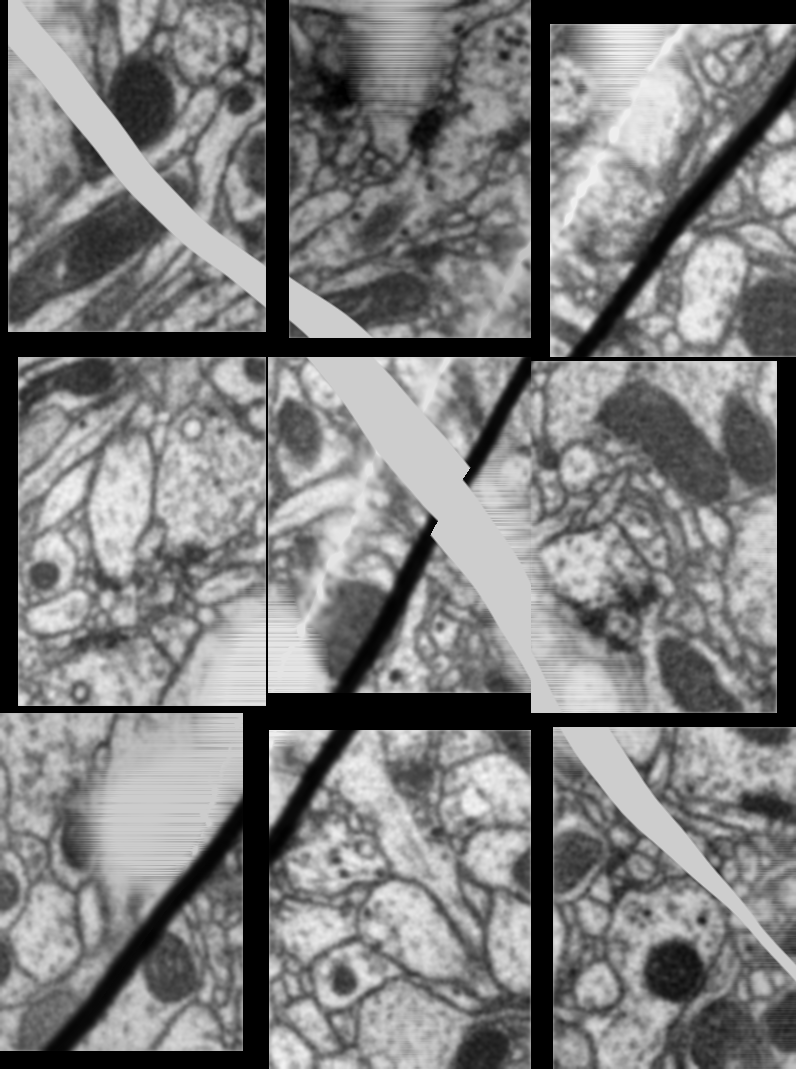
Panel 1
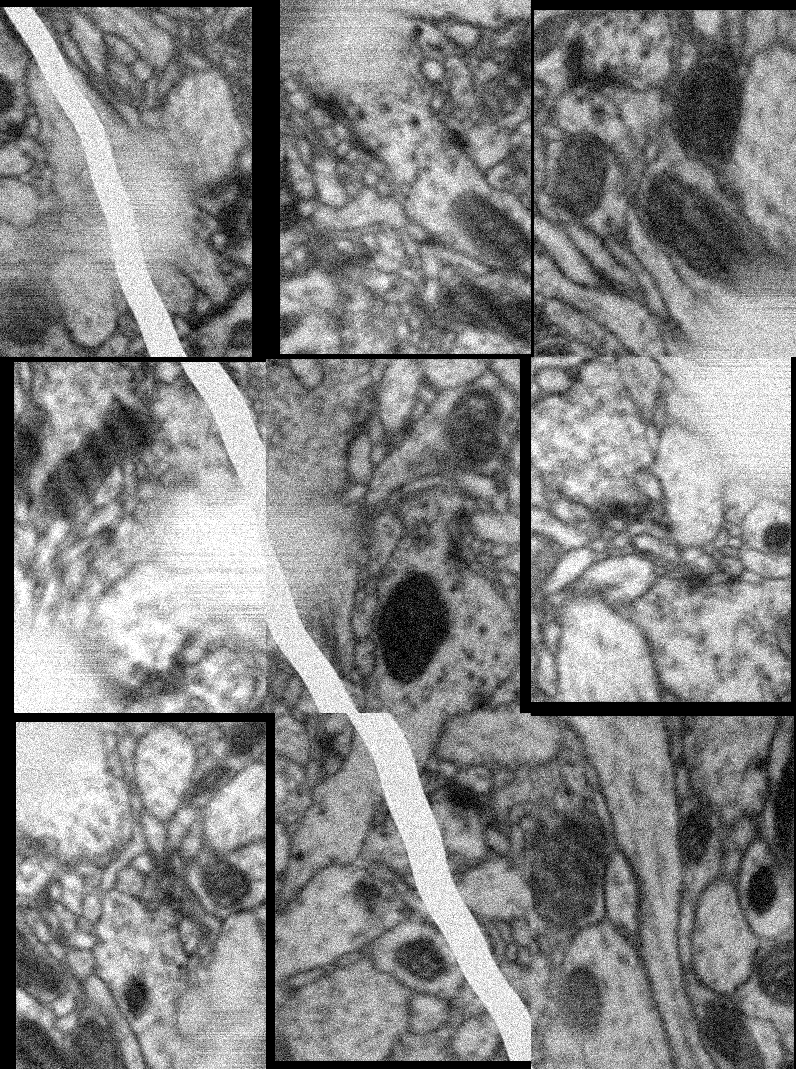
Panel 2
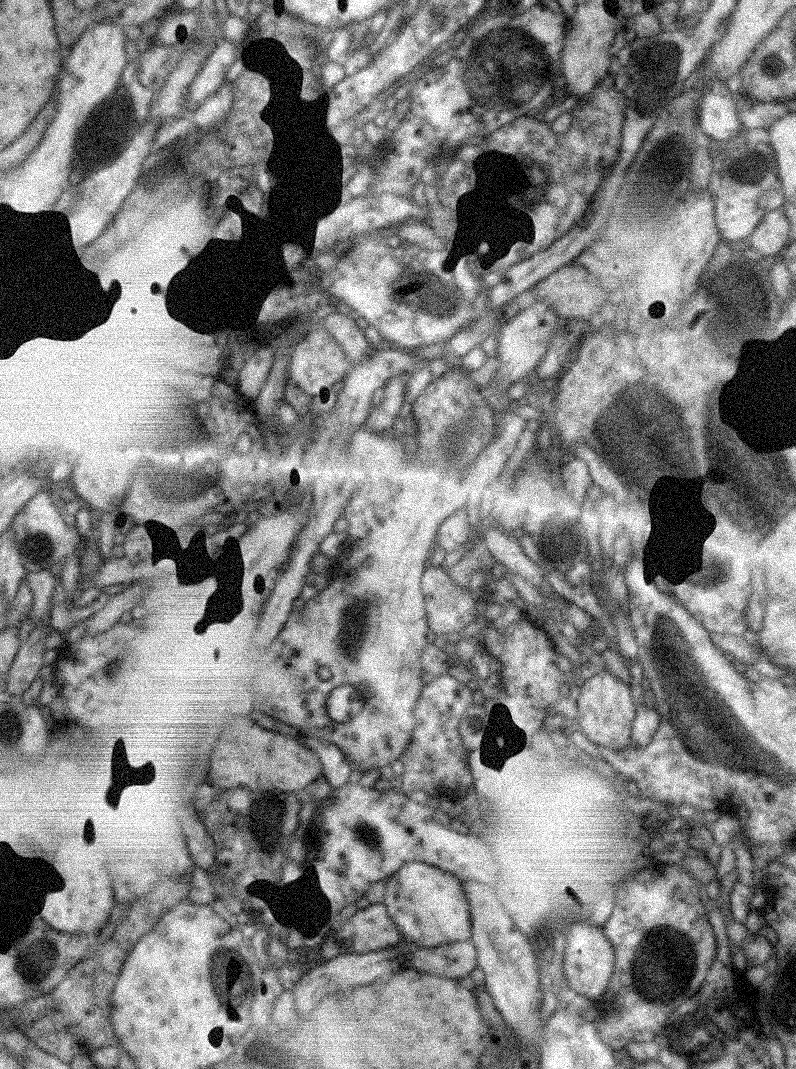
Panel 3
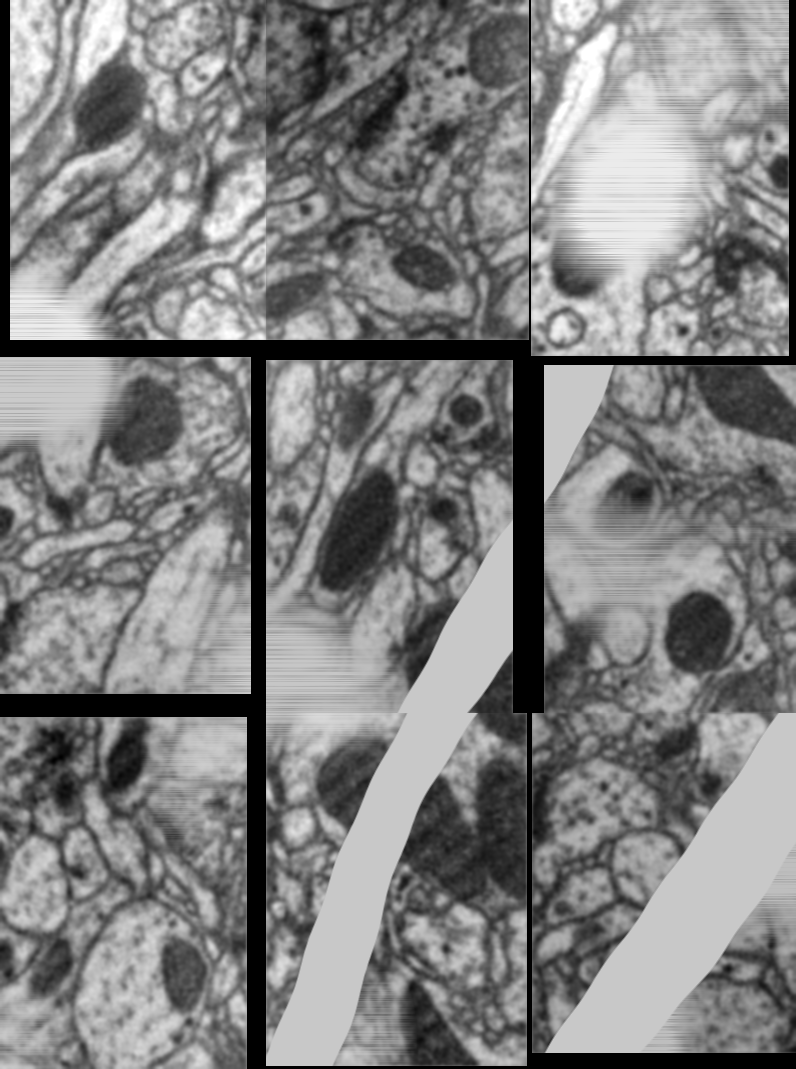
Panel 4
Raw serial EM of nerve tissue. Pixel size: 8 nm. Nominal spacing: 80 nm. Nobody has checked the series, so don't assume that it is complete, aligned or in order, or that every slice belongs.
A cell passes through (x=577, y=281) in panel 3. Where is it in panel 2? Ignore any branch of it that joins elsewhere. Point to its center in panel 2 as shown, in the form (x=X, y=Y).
(x=174, y=292)

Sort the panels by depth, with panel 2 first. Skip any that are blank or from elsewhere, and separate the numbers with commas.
2, 1, 4, 3

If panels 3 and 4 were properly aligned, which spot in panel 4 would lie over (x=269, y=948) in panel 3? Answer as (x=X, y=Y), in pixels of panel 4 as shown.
(x=217, y=937)

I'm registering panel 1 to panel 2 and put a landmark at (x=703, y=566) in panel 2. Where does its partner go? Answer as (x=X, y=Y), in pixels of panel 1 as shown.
(x=118, y=623)

